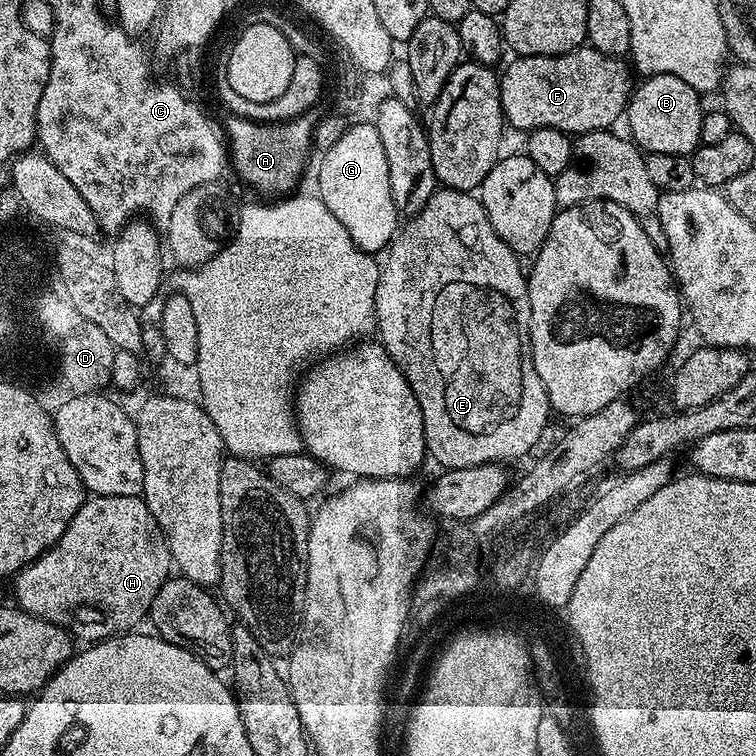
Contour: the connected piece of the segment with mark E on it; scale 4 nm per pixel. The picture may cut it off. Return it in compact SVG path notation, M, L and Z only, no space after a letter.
M441 187L422 206L420 213L411 217L408 224L399 229L386 249L386 255L380 264L380 277L376 291L376 332L379 343L384 345L390 358L402 370L410 390L414 390L414 398L418 398L418 406L422 410L424 423L424 447L427 455L432 456L444 470L453 468L469 468L483 464L504 464L508 460L516 460L524 456L540 440L544 427L548 424L550 409L546 386L542 386L542 378L538 378L538 370L534 370L532 359L526 359L528 344L528 323L530 322L530 298L528 297L528 278L525 269L520 269L521 257L513 252L502 238L490 226L490 218L480 205L479 199L471 192L459 192L453 188Z

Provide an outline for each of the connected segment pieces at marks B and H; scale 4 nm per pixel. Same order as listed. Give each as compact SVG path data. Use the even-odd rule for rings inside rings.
M670 74L641 79L631 93L626 109L626 121L631 139L645 153L682 154L687 156L701 147L700 131L705 109L700 108L701 93L696 92L681 78Z
M112 495L112 496L92 496L85 499L82 507L79 508L78 514L70 522L70 526L63 532L62 538L41 555L34 563L28 564L22 571L16 573L13 577L14 596L17 607L23 612L28 612L32 616L42 617L46 621L52 621L55 624L62 625L69 630L77 630L79 628L81 638L86 640L85 643L99 643L101 640L107 639L110 635L119 635L129 633L143 617L149 615L154 598L157 596L158 590L171 575L170 570L173 569L172 552L169 549L168 540L165 538L164 531L158 526L157 519L150 513L150 508L146 506L143 497L128 495Z

